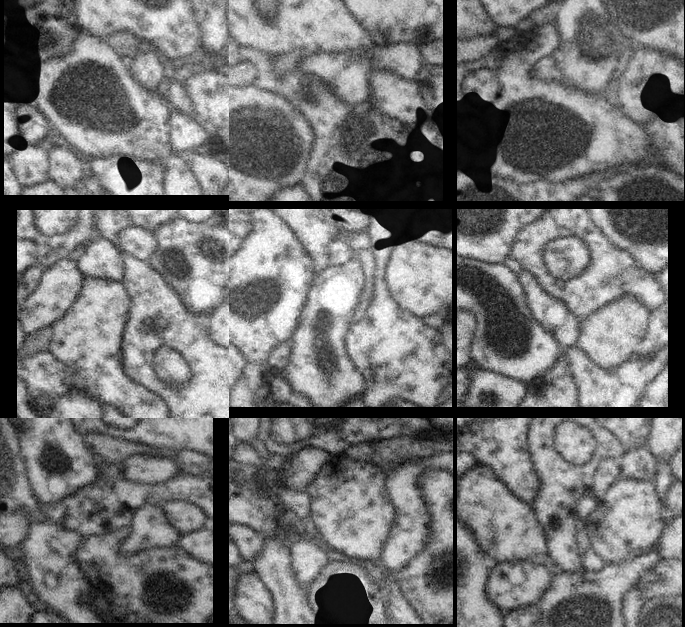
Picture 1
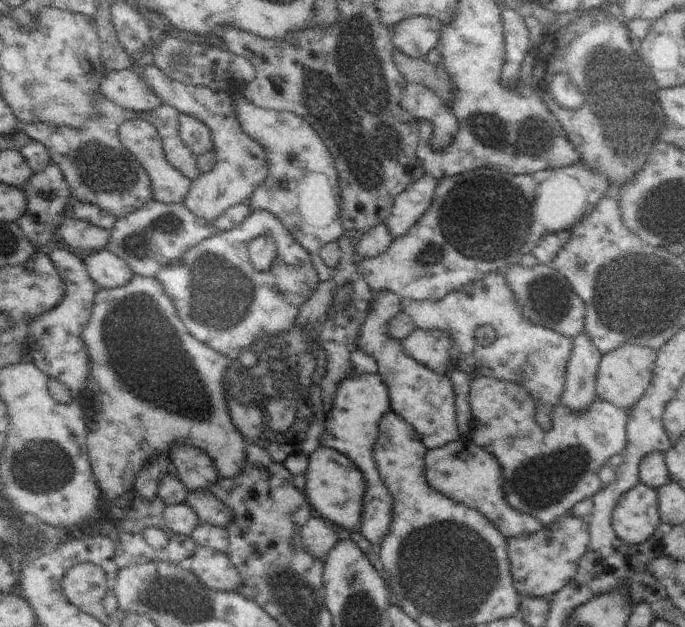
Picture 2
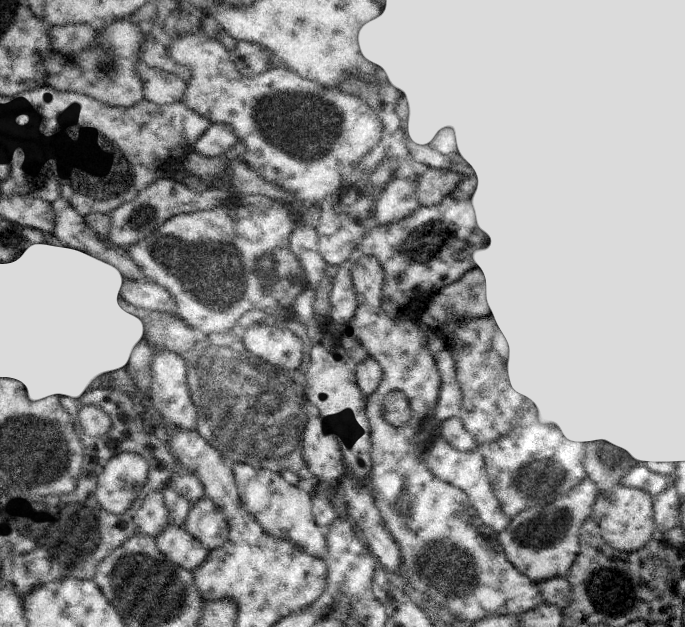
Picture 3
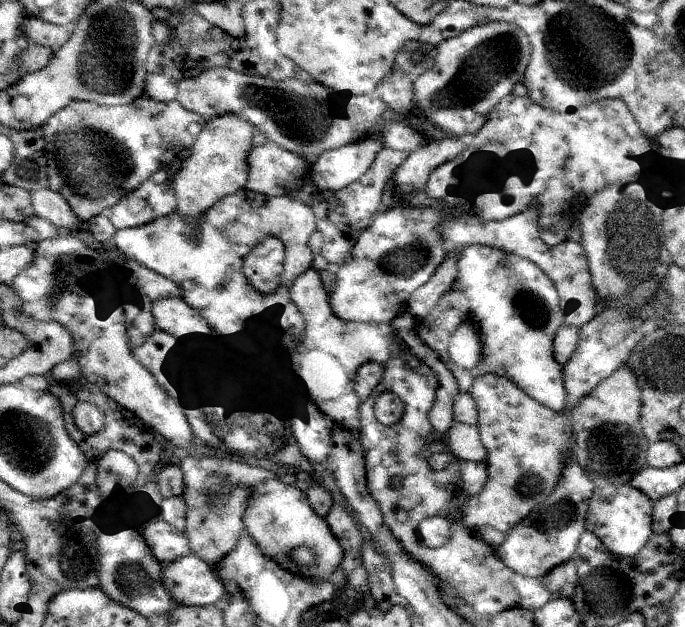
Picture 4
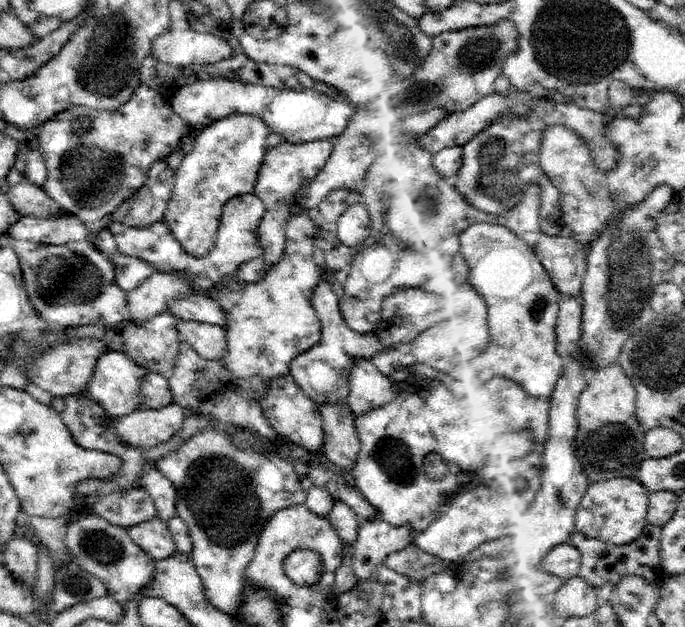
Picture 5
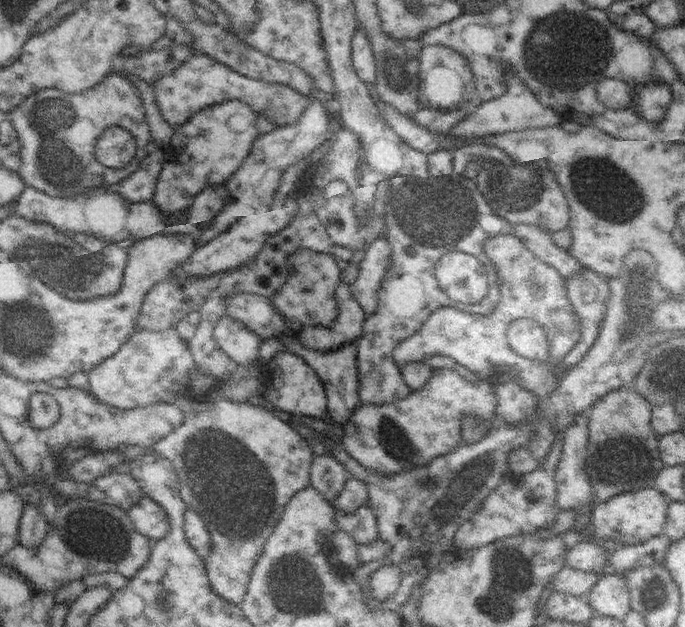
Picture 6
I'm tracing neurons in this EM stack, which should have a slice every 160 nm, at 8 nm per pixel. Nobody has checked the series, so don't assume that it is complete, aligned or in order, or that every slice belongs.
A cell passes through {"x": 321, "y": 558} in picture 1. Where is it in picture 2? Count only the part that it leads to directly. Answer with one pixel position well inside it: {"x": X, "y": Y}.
{"x": 318, "y": 537}

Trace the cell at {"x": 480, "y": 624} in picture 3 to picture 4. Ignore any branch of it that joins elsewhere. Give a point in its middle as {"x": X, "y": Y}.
{"x": 511, "y": 626}

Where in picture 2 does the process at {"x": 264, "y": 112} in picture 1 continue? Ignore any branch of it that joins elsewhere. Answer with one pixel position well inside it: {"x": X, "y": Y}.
{"x": 242, "y": 165}

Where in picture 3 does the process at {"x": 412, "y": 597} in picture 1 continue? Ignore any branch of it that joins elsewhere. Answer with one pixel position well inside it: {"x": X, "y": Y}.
{"x": 447, "y": 554}

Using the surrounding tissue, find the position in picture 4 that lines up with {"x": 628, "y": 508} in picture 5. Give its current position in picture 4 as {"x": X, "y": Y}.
{"x": 631, "y": 517}

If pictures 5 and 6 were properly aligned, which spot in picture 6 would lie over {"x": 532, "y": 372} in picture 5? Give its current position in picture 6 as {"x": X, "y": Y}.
{"x": 549, "y": 378}

